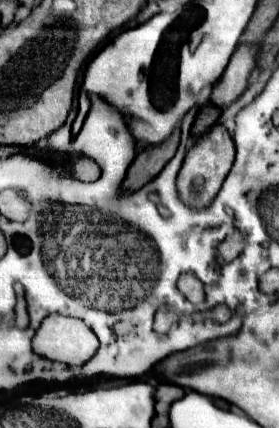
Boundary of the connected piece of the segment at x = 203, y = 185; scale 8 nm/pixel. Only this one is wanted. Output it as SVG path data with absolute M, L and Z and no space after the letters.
M214 125L206 135L202 135L194 143L194 147L188 151L188 155L182 163L182 169L180 169L178 179L176 179L180 201L184 205L188 205L190 209L208 207L212 203L212 199L216 197L216 193L220 191L232 163L234 163L234 141L222 125Z

